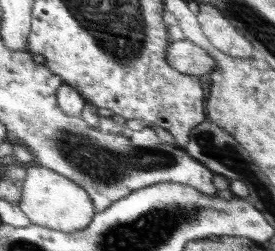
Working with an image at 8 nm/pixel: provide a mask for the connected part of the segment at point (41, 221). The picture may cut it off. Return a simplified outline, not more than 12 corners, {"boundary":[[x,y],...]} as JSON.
{"boundary":[[26,166],[20,209],[32,224],[72,233],[94,215],[75,180]]}

